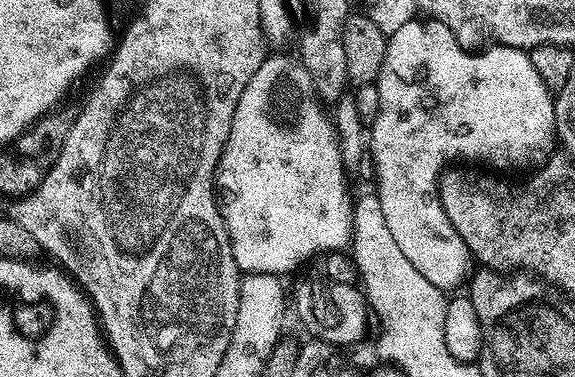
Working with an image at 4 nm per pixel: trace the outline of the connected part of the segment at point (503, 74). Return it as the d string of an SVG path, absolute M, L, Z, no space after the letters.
M429 18L412 19L406 22L400 30L396 30L395 33L388 36L384 62L378 71L376 85L379 92L379 102L375 120L368 128L368 152L371 157L374 155L374 176L378 179L376 191L380 198L380 210L384 210L384 222L388 222L388 234L392 234L396 246L400 246L400 251L404 254L404 258L408 258L408 262L412 262L412 266L416 266L416 270L420 270L420 274L424 274L424 278L428 278L428 282L432 282L432 286L443 290L458 288L461 284L463 287L472 272L472 267L470 268L472 257L464 238L456 232L456 226L452 226L452 222L448 222L448 214L444 214L444 206L438 197L438 178L442 175L448 162L477 162L479 165L489 166L494 170L502 170L498 168L537 169L547 155L546 144L551 143L553 145L556 140L554 96L546 89L544 82L540 82L540 74L536 74L529 55L523 49L490 46L479 52L467 50L458 45L452 30L448 30L448 26L444 26L439 20Z

